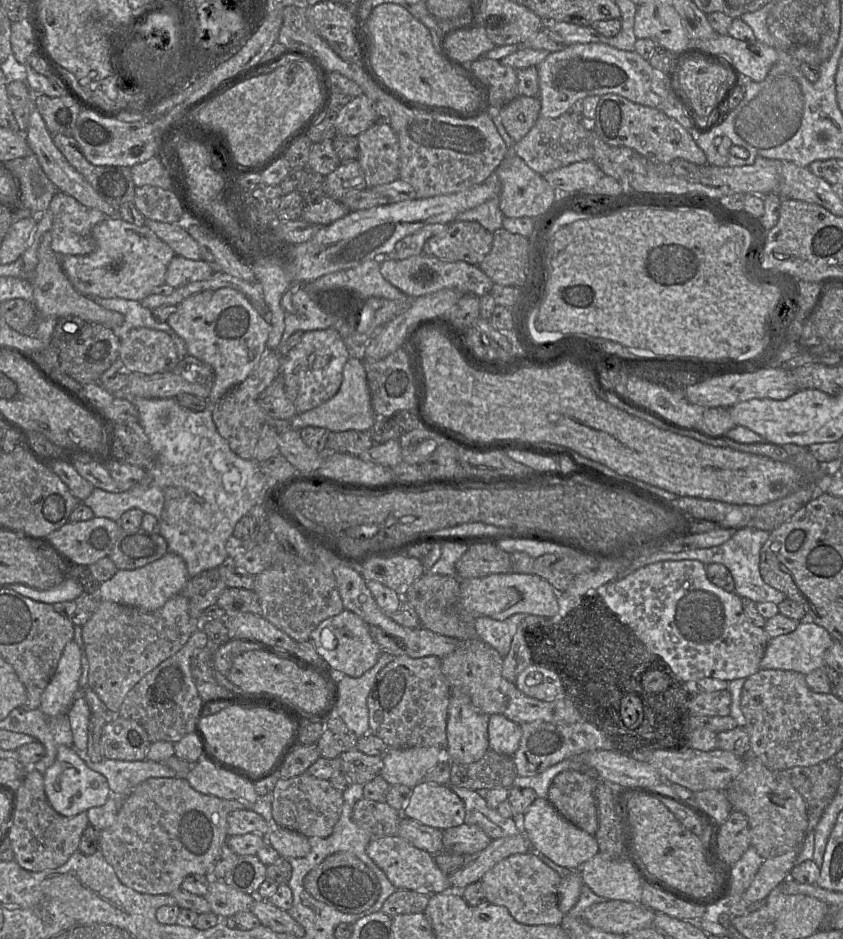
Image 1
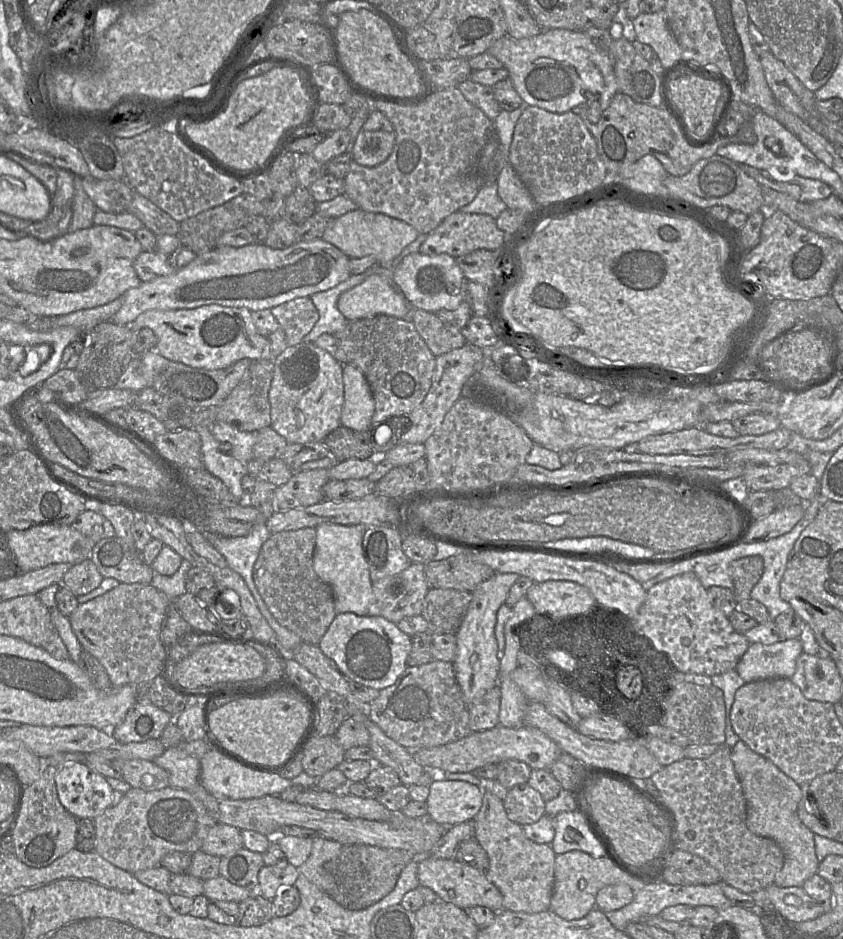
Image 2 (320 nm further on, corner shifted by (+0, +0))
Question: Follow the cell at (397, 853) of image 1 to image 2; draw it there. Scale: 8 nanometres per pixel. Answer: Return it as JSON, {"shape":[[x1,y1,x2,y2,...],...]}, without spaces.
{"shape":[[431,856,420,857,418,862,418,880,420,886,433,890,440,901,453,904,464,910,474,906,487,907,494,912,504,910,502,894,488,880,486,873,462,864,455,859,438,859]]}

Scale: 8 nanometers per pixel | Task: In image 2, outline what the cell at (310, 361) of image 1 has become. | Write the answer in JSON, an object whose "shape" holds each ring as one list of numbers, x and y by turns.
{"shape":[[313,342,287,346,273,359,273,364,273,379,269,390,271,427,283,436,288,444,321,442,330,432,341,426,344,404,343,364]]}

